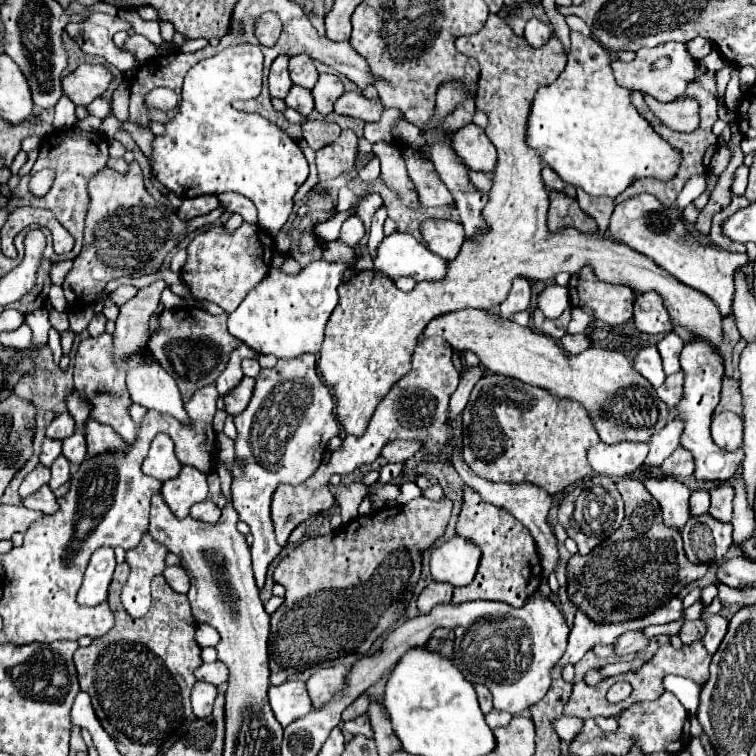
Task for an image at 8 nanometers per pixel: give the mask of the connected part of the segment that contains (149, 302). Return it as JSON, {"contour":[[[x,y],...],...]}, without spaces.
{"contour":[[[154,282],[142,290],[138,290],[138,294],[128,300],[124,306],[120,306],[120,314],[116,320],[116,330],[114,330],[114,338],[116,338],[116,348],[114,354],[132,354],[132,350],[138,350],[144,344],[144,334],[148,330],[148,318],[150,314],[154,314],[158,310],[160,304],[160,294],[166,288],[166,284]]]}

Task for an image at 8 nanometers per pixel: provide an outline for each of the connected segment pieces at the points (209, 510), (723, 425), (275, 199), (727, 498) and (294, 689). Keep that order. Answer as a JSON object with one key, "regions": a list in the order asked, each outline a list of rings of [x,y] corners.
{"regions":[[[[204,500],[204,502],[194,504],[194,506],[190,508],[190,516],[196,518],[196,520],[214,524],[216,520],[220,520],[220,508],[218,508],[212,500]]],[[[734,412],[716,414],[712,420],[712,438],[722,450],[728,452],[738,450],[742,446],[742,430],[744,430],[744,420]]],[[[238,44],[222,50],[220,54],[194,64],[182,86],[182,100],[174,118],[166,124],[166,134],[156,136],[152,146],[152,170],[160,182],[180,198],[194,198],[202,194],[238,192],[250,198],[258,208],[258,222],[264,230],[276,236],[292,212],[292,198],[306,182],[306,158],[300,146],[278,126],[258,114],[244,114],[234,110],[232,103],[238,99],[257,97],[262,89],[264,56],[260,46]]],[[[722,484],[710,492],[710,514],[720,522],[732,520],[732,500],[734,500],[734,488],[728,484]]],[[[288,680],[280,686],[270,686],[268,690],[270,706],[276,720],[286,728],[296,718],[304,718],[312,710],[306,684],[300,680]]]]}

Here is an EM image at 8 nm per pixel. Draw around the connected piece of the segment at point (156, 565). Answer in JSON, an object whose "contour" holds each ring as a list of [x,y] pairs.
{"contour":[[[150,534],[144,536],[144,542],[140,542],[138,548],[126,552],[126,562],[132,572],[124,584],[122,604],[134,618],[140,618],[150,610],[150,582],[156,574],[164,572],[166,554],[168,548],[154,542]]]}

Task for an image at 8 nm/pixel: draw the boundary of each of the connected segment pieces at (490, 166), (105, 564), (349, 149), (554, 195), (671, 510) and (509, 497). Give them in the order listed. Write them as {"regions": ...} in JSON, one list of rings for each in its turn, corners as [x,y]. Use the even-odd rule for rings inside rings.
{"regions":[[[[474,122],[462,126],[462,130],[454,130],[450,134],[450,142],[454,152],[468,164],[472,170],[492,172],[496,166],[496,150],[488,140],[486,132]]],[[[100,548],[92,554],[78,594],[82,606],[94,606],[106,600],[114,568],[116,568],[116,560],[112,548]]],[[[346,128],[336,142],[316,152],[316,166],[320,180],[332,180],[340,174],[350,174],[358,166],[358,136]]],[[[550,190],[548,196],[550,196],[550,210],[548,210],[550,232],[562,230],[562,228],[576,228],[578,232],[584,232],[584,234],[596,234],[594,218],[582,212],[576,198],[558,190]]],[[[648,478],[644,482],[648,492],[660,502],[664,524],[668,528],[682,530],[684,524],[690,520],[690,490],[682,482],[674,478]]],[[[458,450],[452,452],[452,464],[456,468],[456,472],[460,474],[460,478],[464,480],[464,484],[468,484],[472,490],[476,490],[484,502],[488,504],[494,504],[494,506],[500,506],[504,510],[508,510],[514,518],[518,518],[528,530],[530,534],[534,536],[540,552],[542,552],[542,566],[544,566],[544,576],[548,576],[550,572],[554,572],[554,566],[558,562],[558,548],[556,548],[556,536],[552,532],[552,528],[548,526],[548,510],[550,510],[550,504],[552,504],[552,498],[538,486],[530,484],[530,482],[524,482],[524,484],[512,484],[512,482],[492,482],[492,480],[486,480],[486,478],[480,478],[476,474],[472,474],[472,470],[468,470],[466,462],[462,460],[462,454]]]]}

